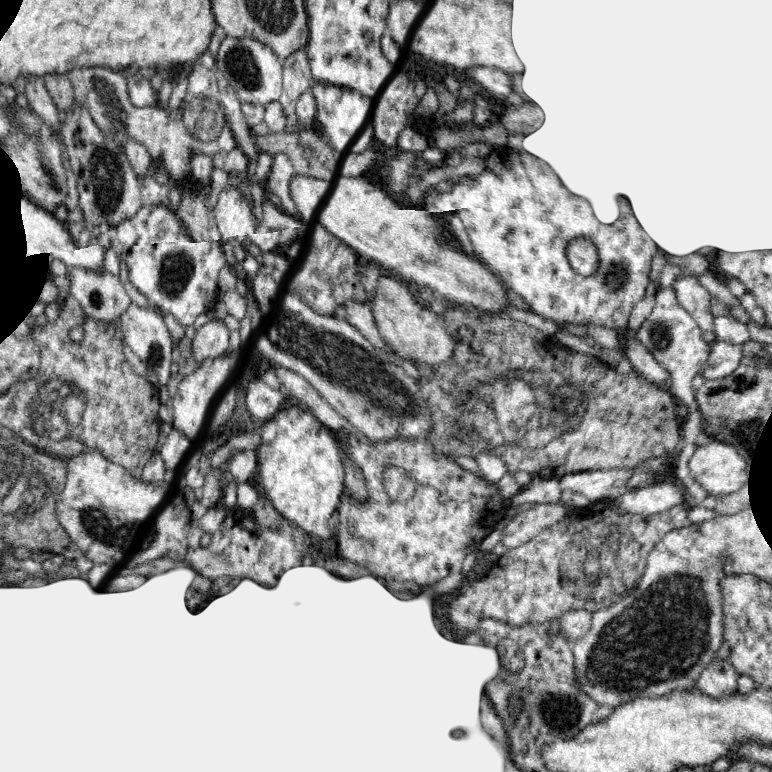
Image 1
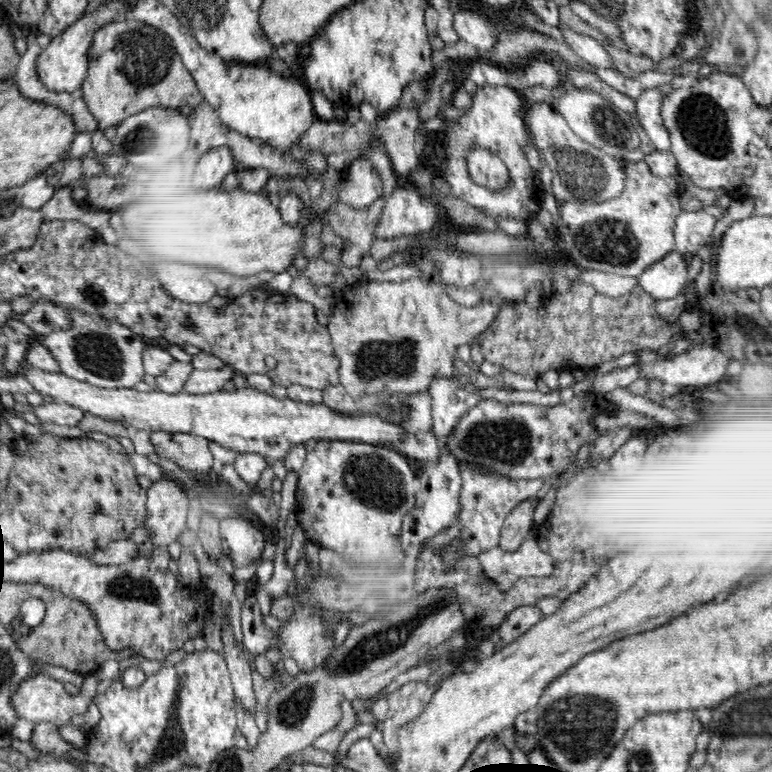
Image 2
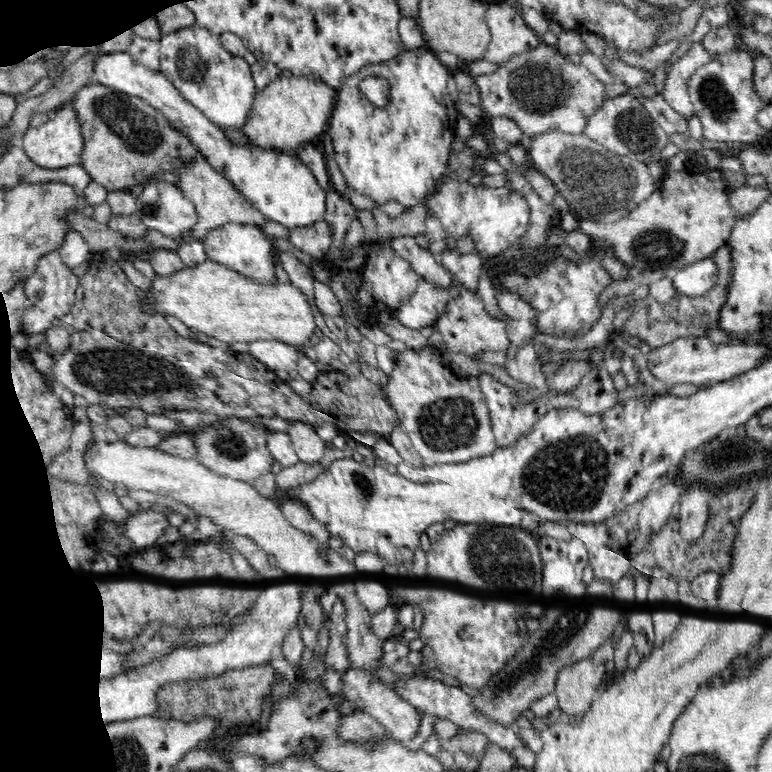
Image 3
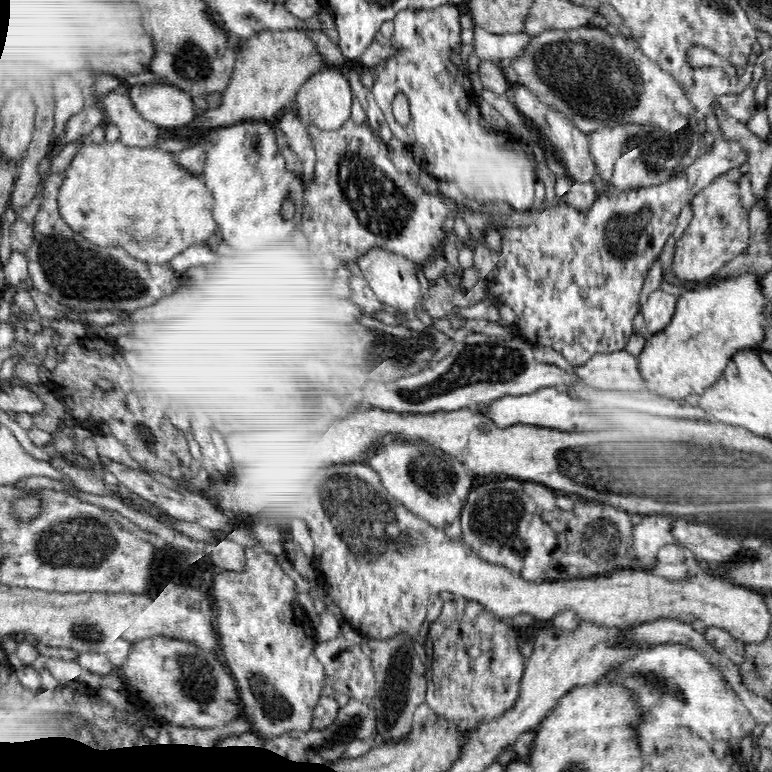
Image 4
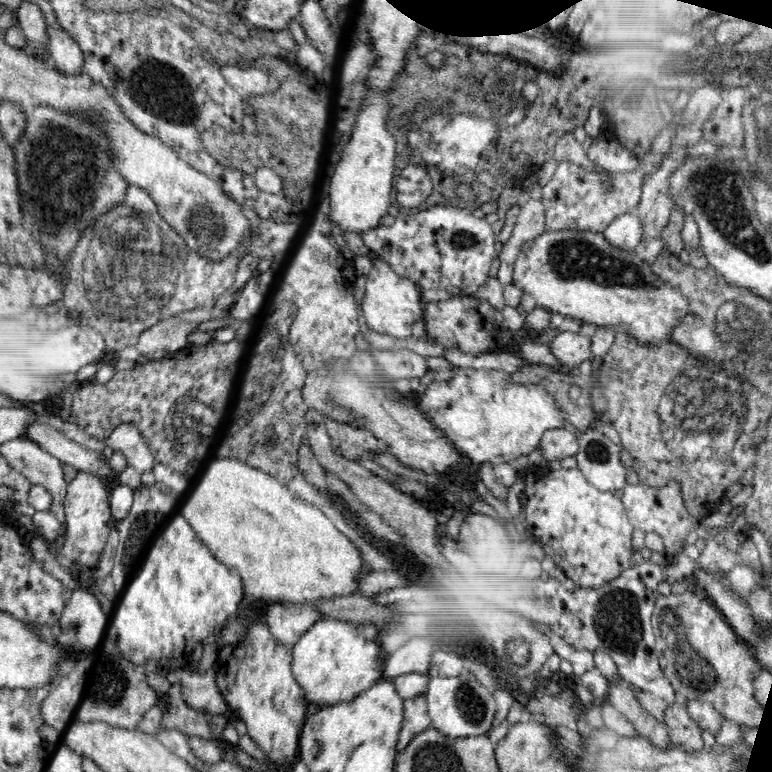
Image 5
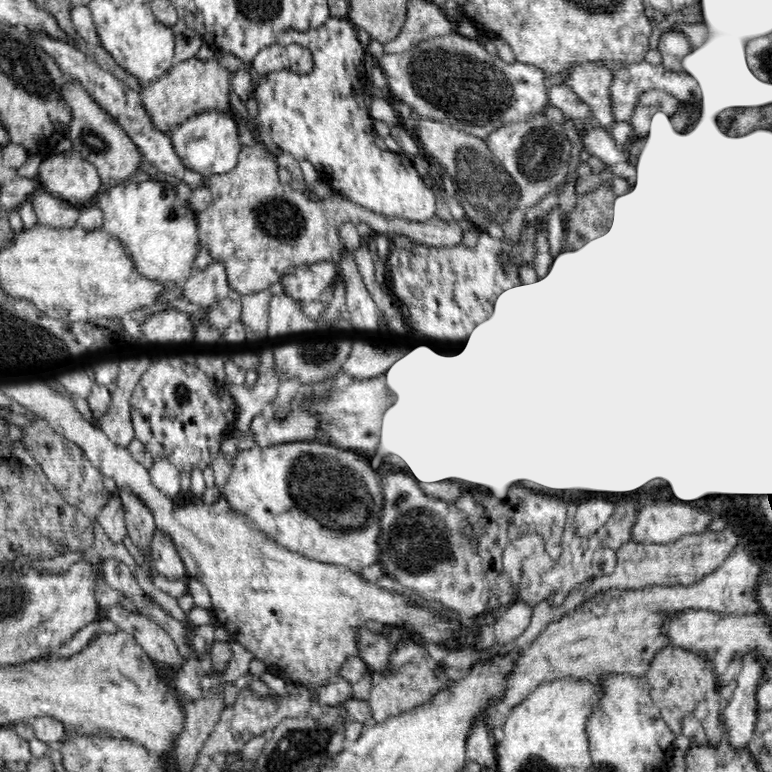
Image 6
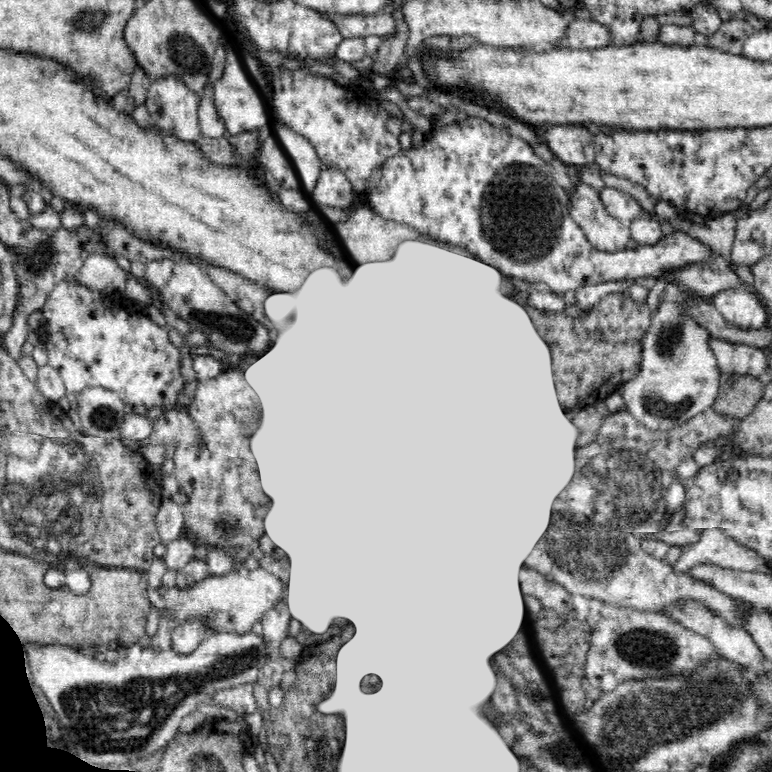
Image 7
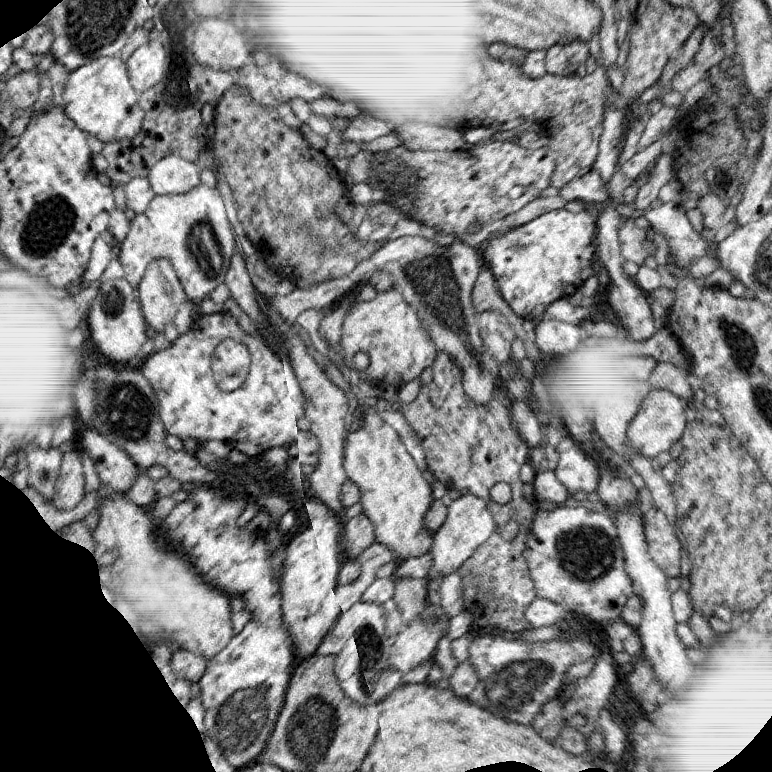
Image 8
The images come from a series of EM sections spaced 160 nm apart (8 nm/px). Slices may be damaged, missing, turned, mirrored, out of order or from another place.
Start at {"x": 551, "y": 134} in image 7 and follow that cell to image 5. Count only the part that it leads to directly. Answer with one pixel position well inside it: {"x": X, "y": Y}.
{"x": 85, "y": 626}

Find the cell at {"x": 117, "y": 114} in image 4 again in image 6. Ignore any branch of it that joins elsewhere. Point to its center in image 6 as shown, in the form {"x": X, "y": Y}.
{"x": 50, "y": 211}

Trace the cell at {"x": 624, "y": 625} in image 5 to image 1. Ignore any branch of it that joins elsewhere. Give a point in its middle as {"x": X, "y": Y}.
{"x": 109, "y": 189}

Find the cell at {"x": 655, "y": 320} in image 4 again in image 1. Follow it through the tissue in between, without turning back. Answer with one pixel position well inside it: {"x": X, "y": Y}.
{"x": 725, "y": 356}

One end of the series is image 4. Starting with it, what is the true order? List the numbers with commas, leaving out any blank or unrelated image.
4, 6, 3, 2, 8, 1, 5, 7

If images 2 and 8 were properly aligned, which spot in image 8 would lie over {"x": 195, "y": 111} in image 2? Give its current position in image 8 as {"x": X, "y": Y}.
{"x": 335, "y": 654}

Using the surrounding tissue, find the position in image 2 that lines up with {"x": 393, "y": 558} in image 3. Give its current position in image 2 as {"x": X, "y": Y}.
{"x": 261, "y": 462}

